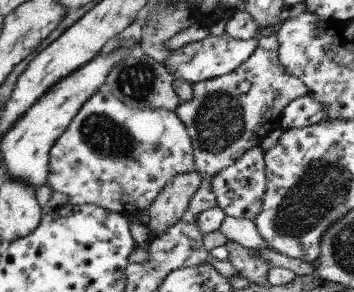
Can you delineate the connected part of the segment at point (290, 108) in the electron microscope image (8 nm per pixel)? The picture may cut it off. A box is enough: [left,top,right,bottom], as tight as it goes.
[279,94,325,130]

